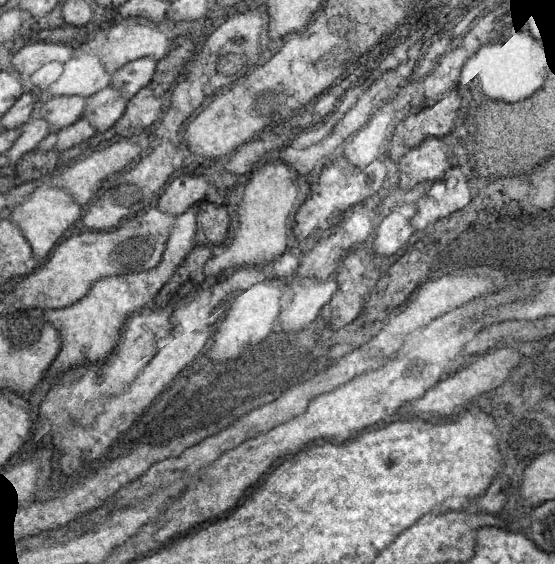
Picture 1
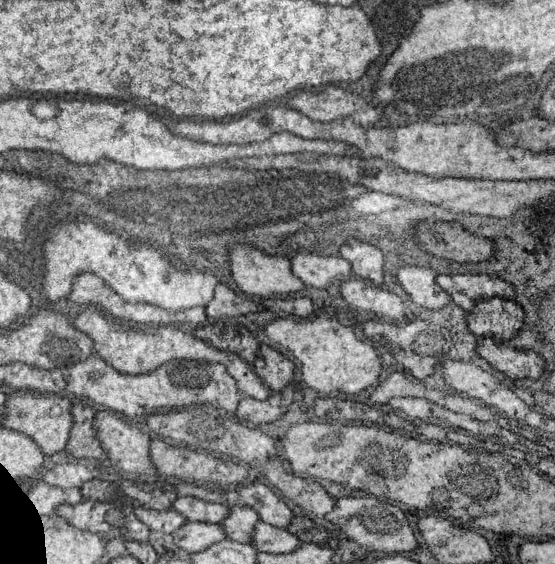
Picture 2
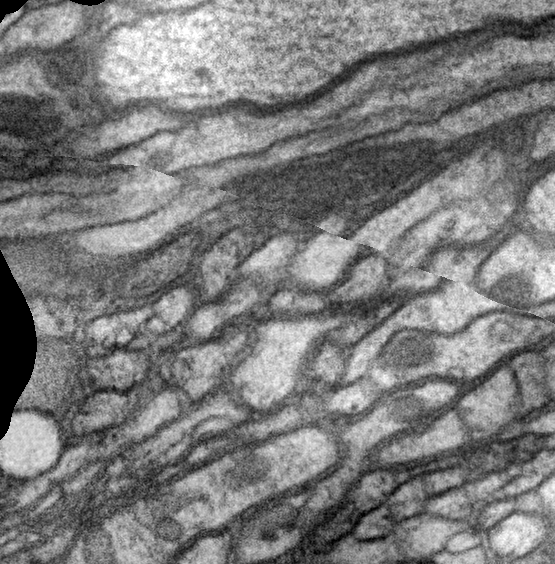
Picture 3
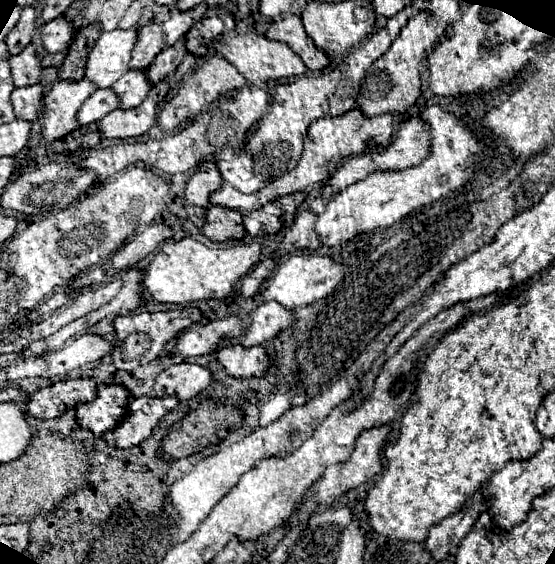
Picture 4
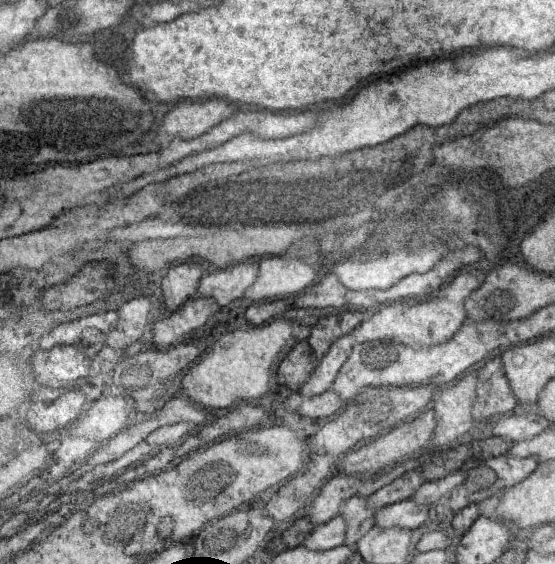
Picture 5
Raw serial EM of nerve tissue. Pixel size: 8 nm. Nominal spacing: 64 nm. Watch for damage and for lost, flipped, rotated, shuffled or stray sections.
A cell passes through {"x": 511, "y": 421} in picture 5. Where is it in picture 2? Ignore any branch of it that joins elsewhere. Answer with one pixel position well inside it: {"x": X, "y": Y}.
{"x": 70, "y": 476}

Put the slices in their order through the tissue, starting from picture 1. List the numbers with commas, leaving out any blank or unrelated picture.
1, 3, 4, 2, 5

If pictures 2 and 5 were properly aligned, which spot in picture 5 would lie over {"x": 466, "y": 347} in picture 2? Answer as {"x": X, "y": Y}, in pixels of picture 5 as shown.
{"x": 107, "y": 387}

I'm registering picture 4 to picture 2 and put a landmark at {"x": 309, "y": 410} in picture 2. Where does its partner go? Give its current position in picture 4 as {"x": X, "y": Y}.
{"x": 165, "y": 225}

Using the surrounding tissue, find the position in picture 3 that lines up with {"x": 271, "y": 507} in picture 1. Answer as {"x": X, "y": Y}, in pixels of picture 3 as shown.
{"x": 327, "y": 54}

